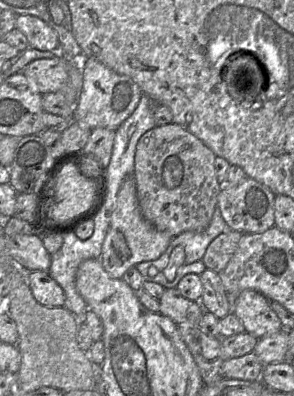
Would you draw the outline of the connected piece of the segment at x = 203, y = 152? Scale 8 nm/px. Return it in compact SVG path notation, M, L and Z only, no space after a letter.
M171 122L145 132L136 146L133 172L143 217L157 230L168 232L173 237L185 231L204 231L211 222L222 188L215 173L215 158L215 154L200 139L178 124Z

